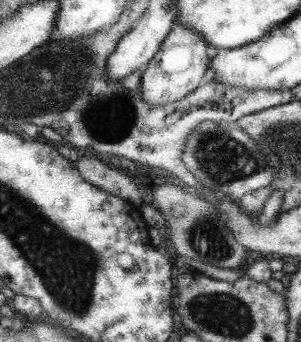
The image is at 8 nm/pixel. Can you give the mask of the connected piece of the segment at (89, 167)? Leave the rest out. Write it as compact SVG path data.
M80 154L78 161L74 161L76 170L86 182L116 196L126 199L135 205L143 204L143 194L140 194L138 186L130 176L120 174L114 170L108 161L101 157Z

